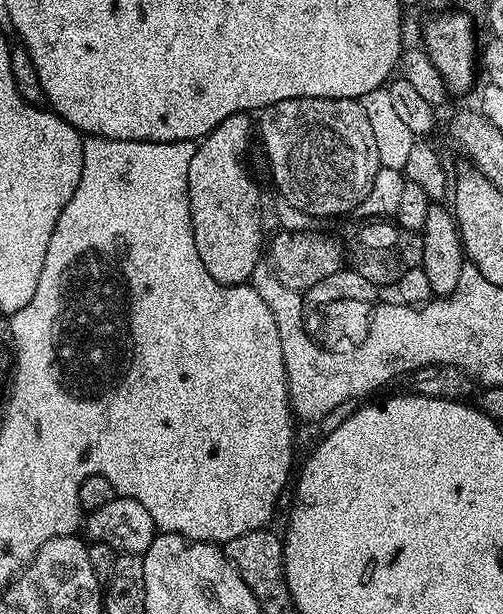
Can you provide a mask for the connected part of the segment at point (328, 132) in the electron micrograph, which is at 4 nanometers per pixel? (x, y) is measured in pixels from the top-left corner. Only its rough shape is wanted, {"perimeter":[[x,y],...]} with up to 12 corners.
{"perimeter":[[356,100],[262,108],[280,199],[352,213],[381,167]]}

